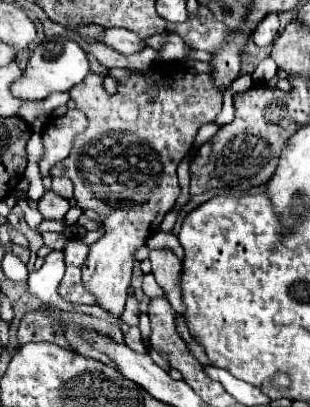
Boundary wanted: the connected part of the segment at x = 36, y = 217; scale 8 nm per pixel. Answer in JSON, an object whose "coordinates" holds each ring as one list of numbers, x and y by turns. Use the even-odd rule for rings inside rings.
{"coordinates":[[28,198,20,199,17,204,21,206,23,216,25,216,25,222,29,224,29,228,31,228,31,230,35,230,35,228,37,228,37,224,43,220,43,216,39,214,39,210,33,210,33,208,29,206]]}

